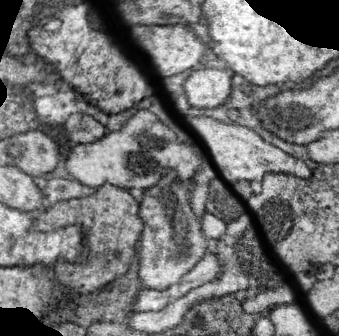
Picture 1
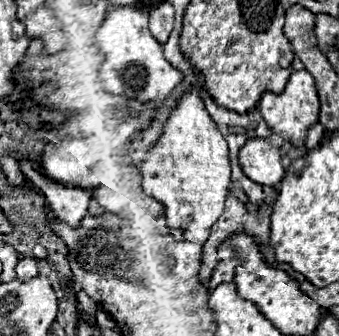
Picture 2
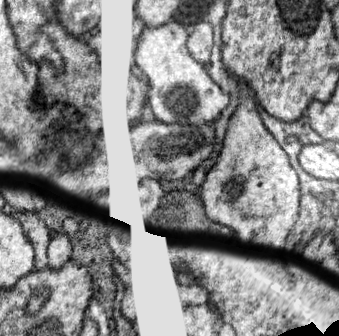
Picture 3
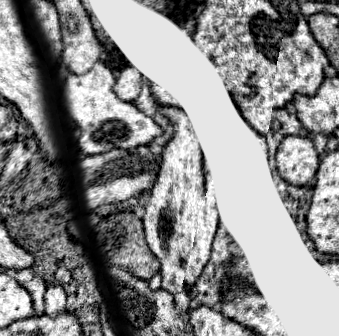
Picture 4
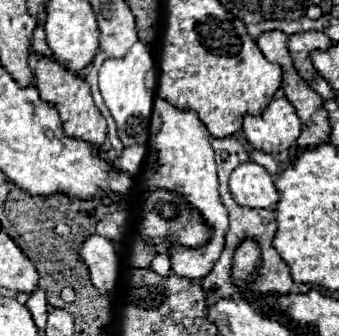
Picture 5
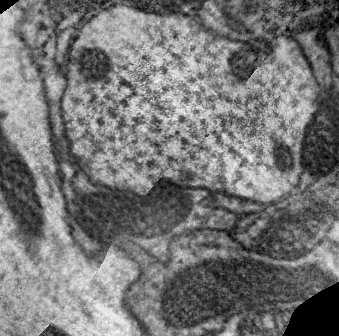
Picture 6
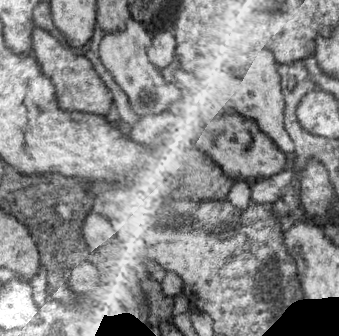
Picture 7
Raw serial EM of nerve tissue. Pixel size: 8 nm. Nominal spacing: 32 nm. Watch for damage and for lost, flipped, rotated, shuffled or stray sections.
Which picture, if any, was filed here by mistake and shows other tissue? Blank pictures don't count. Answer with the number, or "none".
6

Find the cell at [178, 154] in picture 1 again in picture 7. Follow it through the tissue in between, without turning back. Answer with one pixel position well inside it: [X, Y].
[124, 54]

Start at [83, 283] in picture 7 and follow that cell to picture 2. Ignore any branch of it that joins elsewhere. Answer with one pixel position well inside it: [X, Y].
[27, 269]

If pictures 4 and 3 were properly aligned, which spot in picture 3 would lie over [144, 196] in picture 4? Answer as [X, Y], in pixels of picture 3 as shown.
[201, 172]

